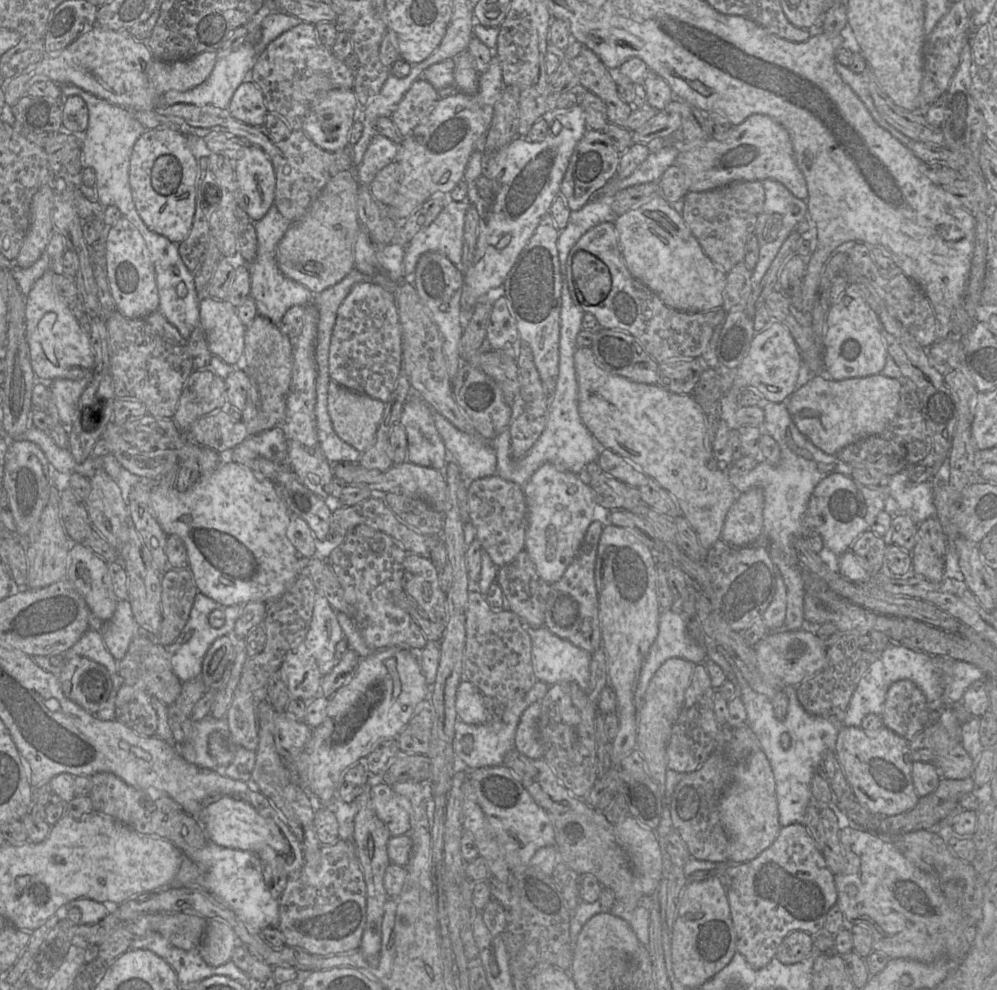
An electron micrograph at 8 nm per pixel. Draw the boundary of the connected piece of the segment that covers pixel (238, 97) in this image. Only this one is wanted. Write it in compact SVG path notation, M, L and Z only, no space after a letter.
M249 77L234 92L227 110L234 119L250 126L264 125L268 113L261 90Z

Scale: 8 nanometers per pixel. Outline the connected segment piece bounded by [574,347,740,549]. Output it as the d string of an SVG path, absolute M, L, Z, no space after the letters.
M578 347L574 354L574 364L578 382L578 411L584 425L604 448L610 449L618 455L622 456L635 467L637 467L641 472L645 473L648 477L653 479L661 487L667 490L678 503L682 516L687 520L689 525L696 532L701 546L705 549L708 549L712 544L721 538L721 531L724 525L725 517L740 492L731 484L726 468L711 470L705 463L704 437L706 434L706 423L705 415L701 406L695 401L693 395L691 394L675 394L659 386L658 384L635 382L602 369L597 364L593 351L590 347Z

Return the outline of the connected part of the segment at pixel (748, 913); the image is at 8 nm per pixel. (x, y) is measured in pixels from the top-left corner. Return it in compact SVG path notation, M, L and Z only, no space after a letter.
M804 824L781 827L773 844L755 859L736 865L725 863L708 872L721 878L736 933L736 951L754 970L764 968L775 957L783 939L791 932L803 931L812 936L824 932L827 913L837 903L835 876Z

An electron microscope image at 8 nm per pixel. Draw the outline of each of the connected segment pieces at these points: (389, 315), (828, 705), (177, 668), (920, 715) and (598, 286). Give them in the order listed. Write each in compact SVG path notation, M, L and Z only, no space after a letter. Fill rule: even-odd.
M372 282L357 283L352 287L337 311L329 349L330 378L348 390L366 394L386 403L402 372L401 359L402 331L394 293Z
M848 631L826 649L824 668L797 686L797 698L804 710L811 716L838 719L843 722L851 697L862 676L890 644L890 639L880 631L866 634Z
M197 593L189 620L182 633L175 642L166 647L170 654L172 670L182 683L201 676L203 660L210 646L219 637L233 635L242 608L243 605L221 606L206 595ZM215 609L221 609L225 613L225 624L221 628L214 628L209 624L209 615Z
M911 680L894 682L888 689L881 715L883 726L908 742L930 724L930 711L922 690Z
M578 251L572 260L572 275L577 288L589 305L602 302L611 289L608 267L593 254Z

